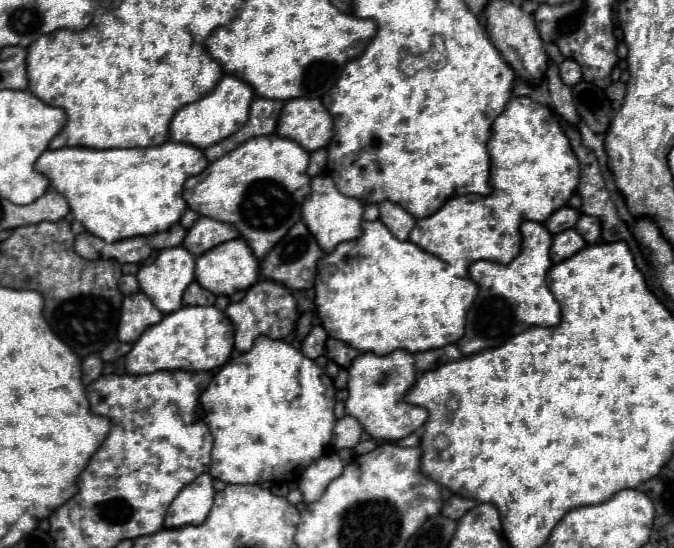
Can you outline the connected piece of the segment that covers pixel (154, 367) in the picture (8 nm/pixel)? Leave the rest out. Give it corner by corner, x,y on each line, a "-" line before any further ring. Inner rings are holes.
185,305
163,317
161,323
147,327
141,339
125,355
125,369
131,375
155,371
213,371
225,365
233,351
233,325
217,307

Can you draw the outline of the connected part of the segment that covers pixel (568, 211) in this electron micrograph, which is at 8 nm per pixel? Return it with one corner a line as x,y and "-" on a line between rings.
561,207
561,209
557,209
543,225
549,229
549,233
555,235
555,233
561,233
561,231
565,231
565,229
575,227
577,219
579,219
579,211
575,211
575,209
571,209
571,207

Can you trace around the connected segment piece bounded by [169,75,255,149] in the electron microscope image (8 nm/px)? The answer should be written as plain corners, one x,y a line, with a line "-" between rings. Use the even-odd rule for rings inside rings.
225,75
217,87
201,97
195,103
189,103
185,107
181,107
169,127
169,139
171,141
179,141
179,143
187,143
193,145
197,149
205,149
211,147
213,143
219,143
221,139
227,139
229,135
233,135
235,131
239,131
245,125
245,119
249,117
249,105
253,101
253,89
247,83
241,83
241,79
233,77
233,75

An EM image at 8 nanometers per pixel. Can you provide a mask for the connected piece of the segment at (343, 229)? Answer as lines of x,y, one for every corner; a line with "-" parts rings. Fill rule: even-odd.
319,175
311,179
311,195
301,205
301,217
317,243
321,243
321,249
329,253
333,247
337,247
337,243
357,239
361,235
363,205
353,197
341,195
329,175

